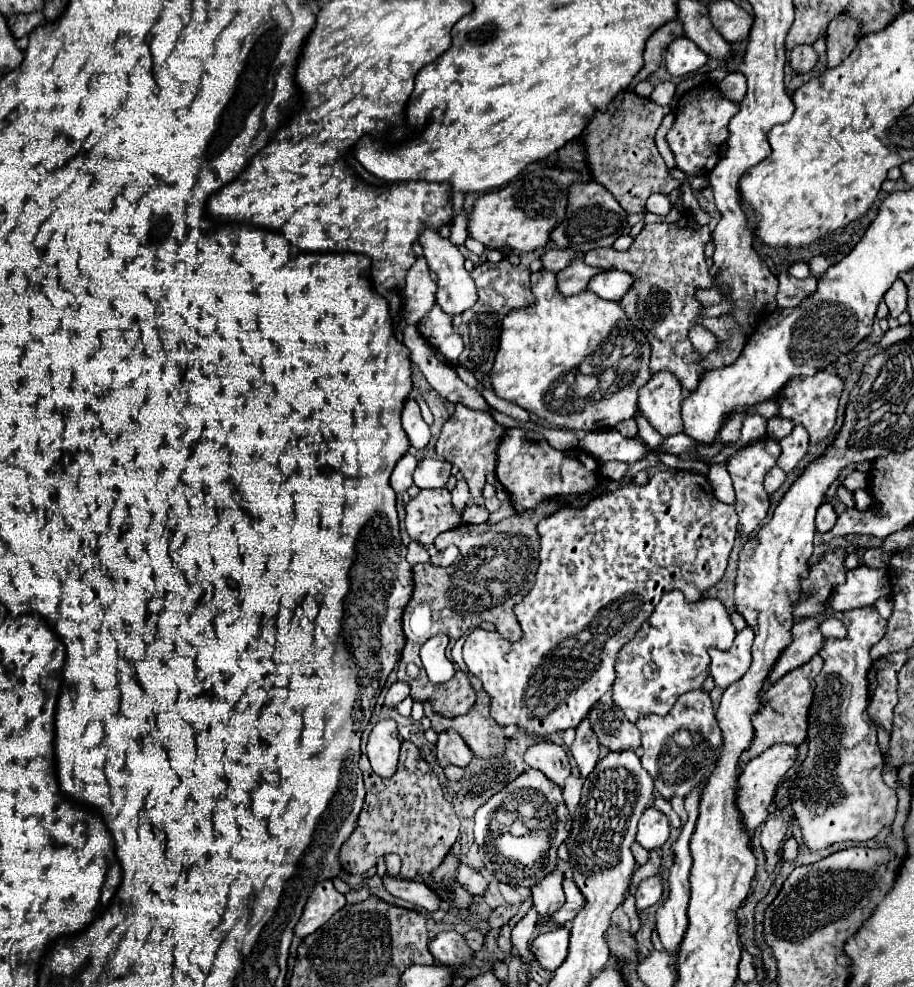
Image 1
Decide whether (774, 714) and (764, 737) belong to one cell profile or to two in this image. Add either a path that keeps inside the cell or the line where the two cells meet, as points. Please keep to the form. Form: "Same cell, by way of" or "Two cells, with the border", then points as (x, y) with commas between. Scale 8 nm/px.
Same cell, by way of (775, 727)

